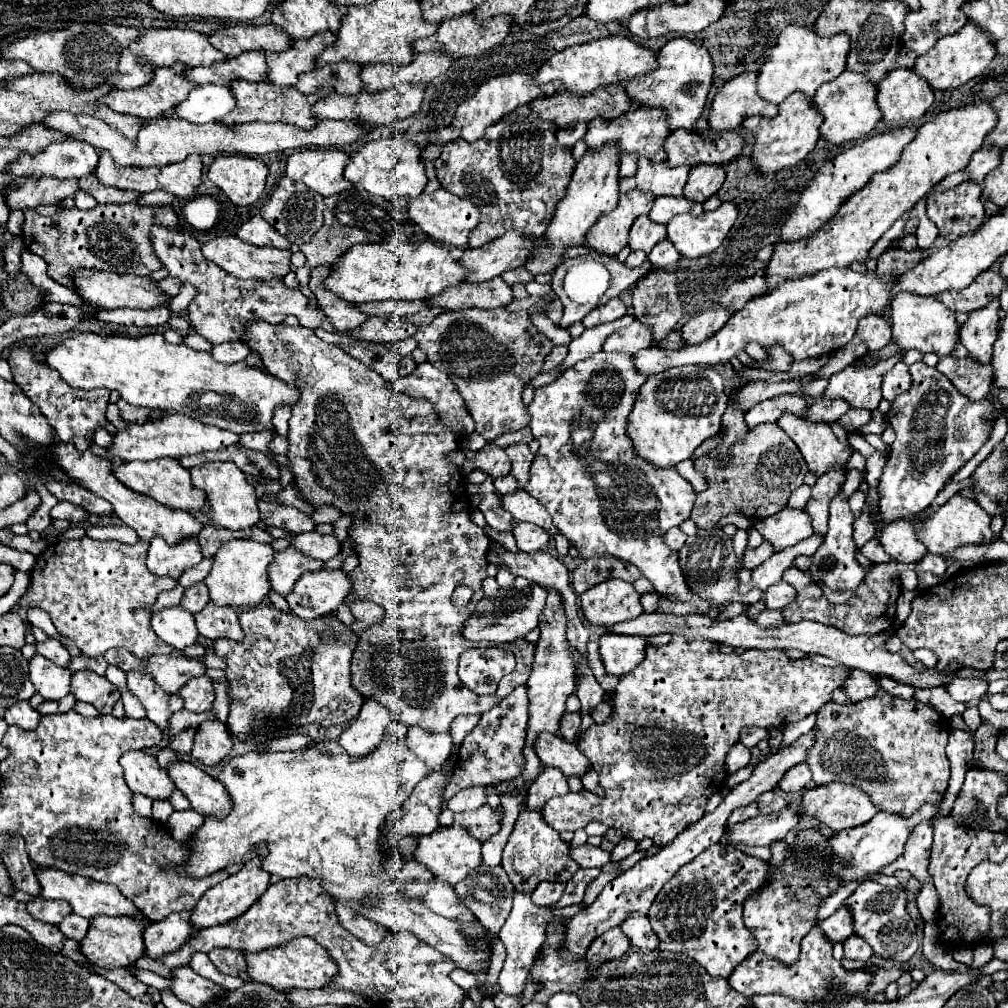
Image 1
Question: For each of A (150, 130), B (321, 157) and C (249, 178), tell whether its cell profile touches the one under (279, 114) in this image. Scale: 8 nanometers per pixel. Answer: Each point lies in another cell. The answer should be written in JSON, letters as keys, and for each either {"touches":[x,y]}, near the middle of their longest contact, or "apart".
{"A":{"touches":[275,122]},"B":"apart","C":"apart"}

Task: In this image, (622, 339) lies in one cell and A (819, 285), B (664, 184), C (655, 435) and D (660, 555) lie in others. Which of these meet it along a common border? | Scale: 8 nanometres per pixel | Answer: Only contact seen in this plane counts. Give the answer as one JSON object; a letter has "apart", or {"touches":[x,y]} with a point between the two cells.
{"A":{"touches":[642,349]},"B":"apart","C":"apart","D":{"touches":[618,351]}}

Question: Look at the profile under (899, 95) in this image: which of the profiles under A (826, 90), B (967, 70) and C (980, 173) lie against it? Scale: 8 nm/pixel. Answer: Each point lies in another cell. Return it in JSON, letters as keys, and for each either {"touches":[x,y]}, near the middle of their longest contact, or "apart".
{"A":{"touches":[877,105]},"B":{"touches":[923,78]},"C":"apart"}

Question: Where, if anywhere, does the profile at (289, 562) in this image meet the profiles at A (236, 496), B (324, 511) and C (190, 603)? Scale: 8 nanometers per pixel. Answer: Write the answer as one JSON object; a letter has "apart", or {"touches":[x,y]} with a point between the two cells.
{"A":"apart","B":"apart","C":"apart"}

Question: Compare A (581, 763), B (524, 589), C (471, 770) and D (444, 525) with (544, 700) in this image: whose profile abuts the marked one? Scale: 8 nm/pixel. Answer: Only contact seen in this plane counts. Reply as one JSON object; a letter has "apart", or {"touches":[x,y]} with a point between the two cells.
{"A":{"touches":[533,745]},"B":{"touches":[542,608]},"C":{"touches":[525,739]},"D":{"touches":[531,663]}}

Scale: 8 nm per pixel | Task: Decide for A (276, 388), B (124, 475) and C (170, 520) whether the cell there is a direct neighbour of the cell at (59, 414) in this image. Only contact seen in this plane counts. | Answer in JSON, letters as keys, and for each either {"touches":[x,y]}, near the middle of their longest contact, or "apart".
{"A":{"touches":[67,383]},"B":"apart","C":{"touches":[74,445]}}

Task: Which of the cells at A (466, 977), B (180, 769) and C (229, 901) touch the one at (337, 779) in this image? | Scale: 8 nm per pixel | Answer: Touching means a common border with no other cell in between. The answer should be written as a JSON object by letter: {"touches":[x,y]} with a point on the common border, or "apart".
{"A":{"touches":[470,971]},"B":{"touches":[230,801]},"C":{"touches":[259,864]}}

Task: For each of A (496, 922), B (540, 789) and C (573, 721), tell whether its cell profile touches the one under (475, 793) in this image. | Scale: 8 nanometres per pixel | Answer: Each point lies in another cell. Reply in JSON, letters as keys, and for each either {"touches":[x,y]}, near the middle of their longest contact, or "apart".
{"A":"apart","B":"apart","C":"apart"}

